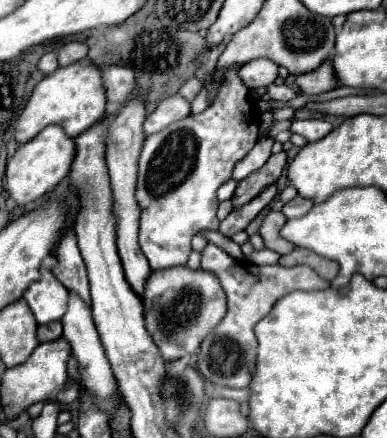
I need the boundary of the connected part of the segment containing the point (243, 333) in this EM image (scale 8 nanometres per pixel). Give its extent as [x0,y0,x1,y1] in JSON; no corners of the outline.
[196,244,330,388]

